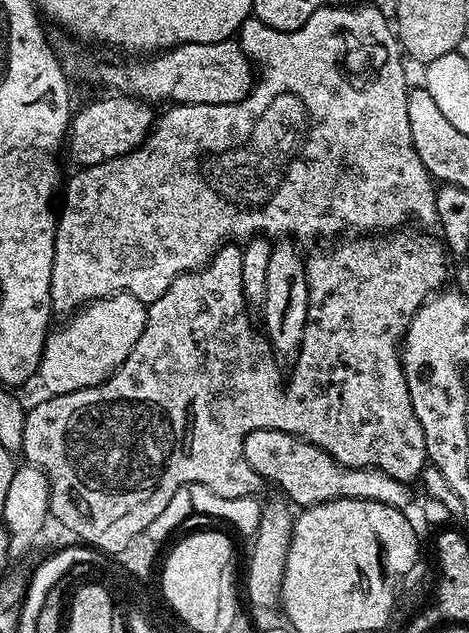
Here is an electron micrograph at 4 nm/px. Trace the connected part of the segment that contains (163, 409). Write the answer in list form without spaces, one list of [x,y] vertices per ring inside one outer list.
[[[397,229],[391,233],[380,233],[375,237],[348,237],[337,247],[329,251],[320,251],[317,255],[307,256],[306,270],[308,279],[308,319],[302,333],[300,351],[297,352],[291,364],[292,376],[284,387],[284,379],[280,376],[281,364],[272,350],[272,346],[263,334],[256,335],[252,328],[252,319],[248,316],[250,306],[243,293],[242,259],[243,253],[239,246],[225,245],[208,260],[204,266],[196,271],[186,271],[180,275],[158,297],[158,301],[147,304],[148,316],[146,325],[142,329],[142,337],[130,349],[130,357],[104,383],[96,387],[87,387],[77,391],[74,395],[48,395],[41,403],[27,408],[25,429],[23,430],[20,451],[25,455],[31,466],[42,469],[46,473],[50,484],[51,518],[56,519],[72,535],[77,535],[81,544],[87,545],[97,552],[111,551],[117,553],[125,548],[134,537],[147,532],[150,521],[166,509],[170,497],[178,493],[180,487],[188,487],[193,483],[206,485],[206,489],[214,489],[218,497],[246,497],[255,496],[256,490],[262,486],[262,480],[250,465],[246,465],[244,456],[244,442],[254,429],[267,431],[284,431],[287,435],[297,435],[308,443],[318,445],[330,457],[334,457],[344,467],[377,467],[382,473],[394,477],[398,481],[411,484],[424,471],[424,463],[429,462],[426,449],[426,437],[418,417],[414,413],[414,405],[410,397],[410,389],[406,385],[404,364],[400,361],[402,340],[408,331],[410,321],[418,313],[422,304],[428,302],[430,296],[437,289],[445,286],[444,278],[448,275],[448,259],[446,248],[439,238],[431,239],[431,234],[421,233],[419,230]]]

